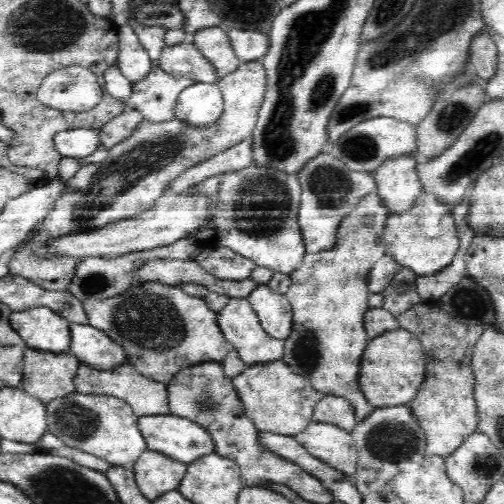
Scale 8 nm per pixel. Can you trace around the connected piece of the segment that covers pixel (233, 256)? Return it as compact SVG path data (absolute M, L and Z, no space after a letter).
M205 247L194 261L221 279L250 279L256 264L226 247Z

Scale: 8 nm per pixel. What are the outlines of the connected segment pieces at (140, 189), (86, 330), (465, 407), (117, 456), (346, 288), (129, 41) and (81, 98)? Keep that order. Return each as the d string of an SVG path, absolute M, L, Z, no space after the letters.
M243 61L234 72L227 74L216 84L223 96L224 113L212 127L200 129L200 127L188 126L188 123L182 123L176 119L166 123L142 123L129 138L108 149L108 156L103 162L82 165L77 170L76 176L68 182L67 192L56 200L56 206L52 208L52 212L39 224L35 235L10 260L9 272L30 279L46 290L68 291L76 272L76 266L80 266L84 259L73 258L73 256L48 258L48 255L45 255L44 247L48 245L48 242L55 241L56 238L67 237L68 234L90 232L90 230L100 229L102 226L112 225L114 222L124 221L142 214L156 202L157 198L168 194L170 184L180 176L181 172L204 162L204 160L218 156L220 152L226 152L226 150L238 146L246 138L250 139L258 122L258 111L267 90L263 61Z
M71 323L70 349L82 364L98 370L114 369L127 363L124 346L108 336L106 331L89 324Z
M428 302L415 304L403 313L397 313L395 317L399 322L399 327L408 330L421 340L425 352L425 377L417 390L416 398L408 403L413 418L425 434L424 454L426 456L450 456L468 436L477 432L477 405L473 396L474 376L469 358L476 341L479 340L488 325L459 323L453 316L440 310L435 303Z
M76 392L46 404L46 411L47 430L66 446L92 453L112 464L132 469L136 459L149 449L140 431L140 416L123 399Z
M378 194L362 198L356 208L340 223L332 248L307 254L302 265L289 274L291 284L285 293L292 305L293 326L291 334L284 339L284 354L281 360L292 369L292 372L308 377L313 388L320 393L348 401L355 410L358 423L366 420L376 410L376 405L368 401L360 391L359 374L360 360L370 339L364 328L364 316L370 307L369 296L372 293L367 287L367 280L369 270L380 258L387 255L382 235L389 213L381 204Z
M129 24L120 26L118 30L119 55L117 64L120 72L130 80L136 82L143 79L154 66L153 60L144 49L135 30Z
M80 65L63 66L62 68L54 69L44 77L36 91L36 96L42 104L59 111L92 110L106 96L105 87L100 85L101 80L101 77L96 76L96 73L86 67L81 67Z

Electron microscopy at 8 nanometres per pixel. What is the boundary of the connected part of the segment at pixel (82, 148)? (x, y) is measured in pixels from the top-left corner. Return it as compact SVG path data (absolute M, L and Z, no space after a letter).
M76 128L58 132L54 147L62 157L81 159L93 154L100 146L99 130Z

